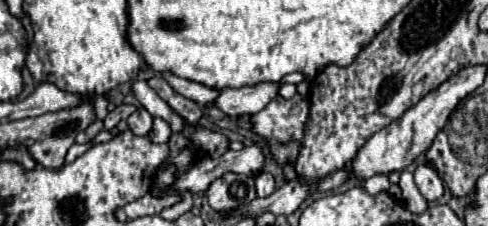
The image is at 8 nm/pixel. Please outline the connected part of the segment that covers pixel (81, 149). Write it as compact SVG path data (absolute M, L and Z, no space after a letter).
M87 142L85 144L73 144L73 148L68 150L65 157L65 164L73 162L76 158L84 154L91 146L94 144L91 142Z

